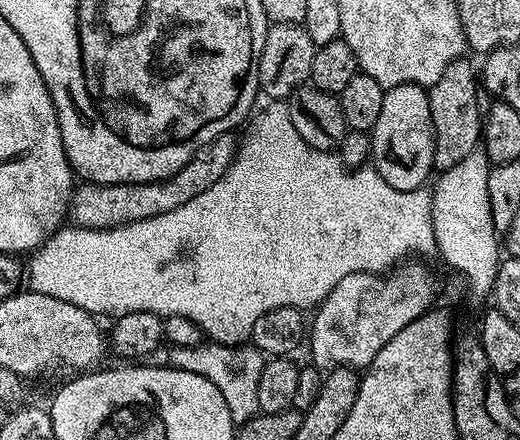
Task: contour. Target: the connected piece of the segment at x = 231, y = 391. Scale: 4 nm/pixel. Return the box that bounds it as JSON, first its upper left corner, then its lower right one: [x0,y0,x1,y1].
[167,341,266,424]

